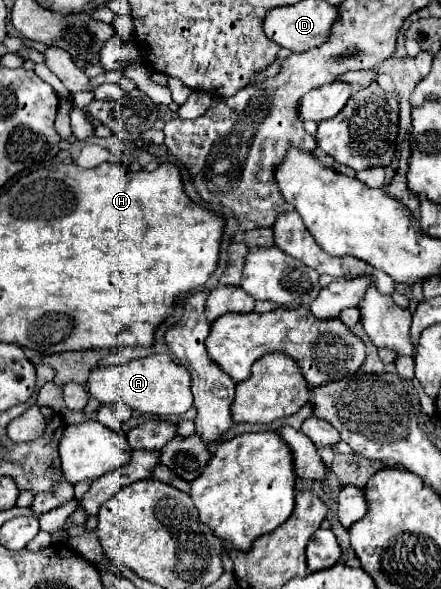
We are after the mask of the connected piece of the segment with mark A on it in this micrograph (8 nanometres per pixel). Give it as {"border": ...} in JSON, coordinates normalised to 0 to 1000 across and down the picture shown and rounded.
{"border":[[[340,603],[268,623],[222,623],[204,633],[200,667],[236,688],[281,681],[322,705],[417,705],[435,691],[426,630],[385,603]]]}

